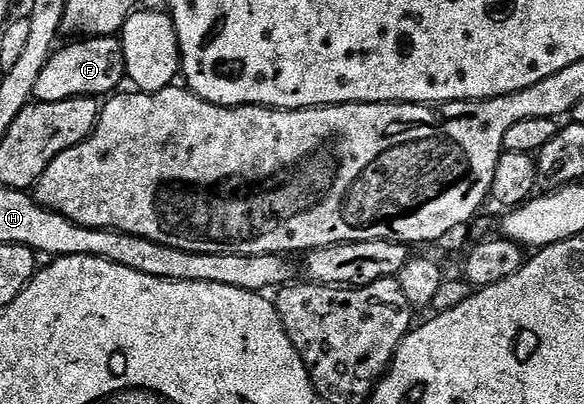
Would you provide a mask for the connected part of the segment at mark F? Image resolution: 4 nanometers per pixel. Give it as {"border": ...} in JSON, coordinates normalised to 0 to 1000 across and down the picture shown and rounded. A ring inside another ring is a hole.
{"border":[[[190,89],[139,94],[130,104],[118,104],[113,119],[99,116],[84,141],[80,163],[74,163],[74,183],[67,183],[67,203],[60,203],[57,248],[108,252],[130,238],[180,243],[199,230],[216,198],[214,144],[205,97]]]}

